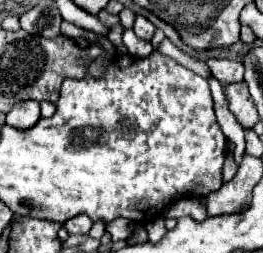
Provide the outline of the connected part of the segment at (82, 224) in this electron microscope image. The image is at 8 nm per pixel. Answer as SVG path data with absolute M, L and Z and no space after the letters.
M73 216L73 220L65 222L63 226L69 230L69 234L87 234L91 230L91 220L89 216Z

